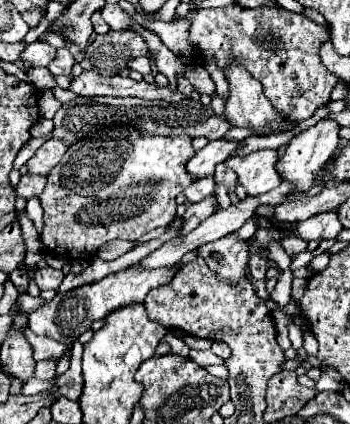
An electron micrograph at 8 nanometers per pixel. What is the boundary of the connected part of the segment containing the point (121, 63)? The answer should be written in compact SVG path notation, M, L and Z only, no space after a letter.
M109 31L105 35L97 35L95 41L89 43L81 59L81 67L99 75L117 75L129 67L133 59L147 55L147 51L147 43L135 31Z

